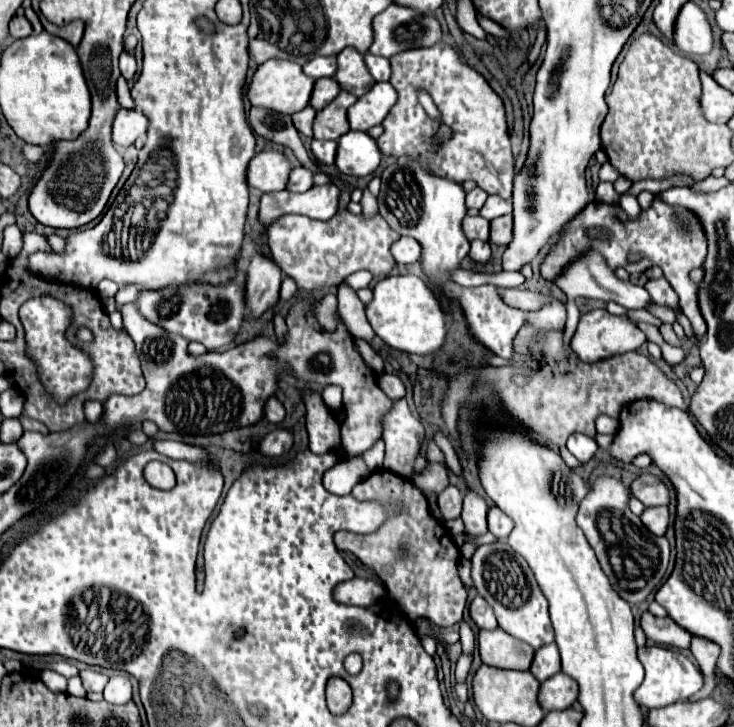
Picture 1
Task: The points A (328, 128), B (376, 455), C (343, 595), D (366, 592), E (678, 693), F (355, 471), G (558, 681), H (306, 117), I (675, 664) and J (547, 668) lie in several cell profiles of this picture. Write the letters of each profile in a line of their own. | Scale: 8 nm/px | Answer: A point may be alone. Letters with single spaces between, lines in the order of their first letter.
A
B
C D
E I
F
G
H
J

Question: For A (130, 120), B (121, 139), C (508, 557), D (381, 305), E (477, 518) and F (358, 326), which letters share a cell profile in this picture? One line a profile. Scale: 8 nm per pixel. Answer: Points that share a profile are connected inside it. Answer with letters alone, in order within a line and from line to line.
A B
C
D
E
F

